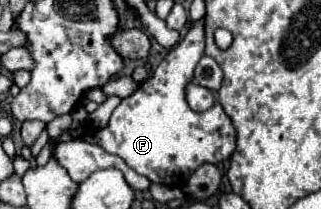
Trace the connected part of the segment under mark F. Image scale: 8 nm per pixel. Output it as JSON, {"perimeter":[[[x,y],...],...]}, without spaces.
{"perimeter":[[[204,20],[192,22],[188,34],[164,56],[154,74],[118,104],[108,126],[94,130],[94,144],[124,158],[132,170],[152,182],[184,186],[196,166],[228,160],[236,148],[236,130],[218,102],[206,112],[194,112],[186,102],[186,86],[193,80],[196,62],[204,56],[204,36]]]}

